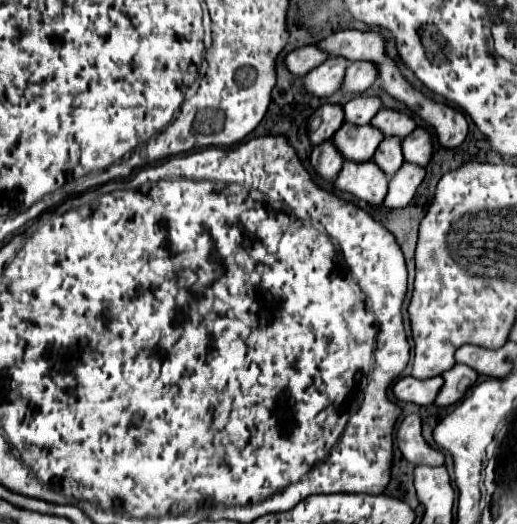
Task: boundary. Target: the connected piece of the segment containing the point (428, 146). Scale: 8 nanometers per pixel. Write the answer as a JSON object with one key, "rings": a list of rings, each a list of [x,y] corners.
{"rings":[[[418,126],[402,142],[402,152],[404,152],[406,162],[426,166],[432,158],[432,150],[434,150],[434,140],[432,140],[432,134],[428,132],[426,126]]]}

